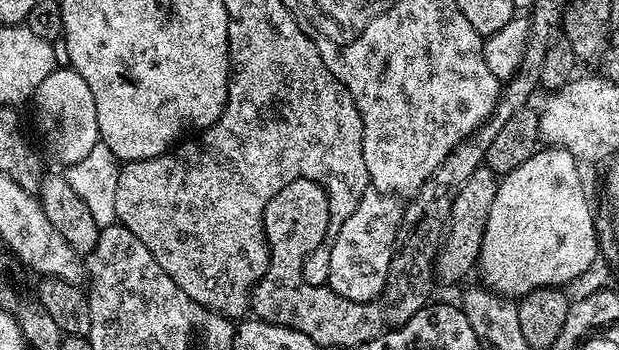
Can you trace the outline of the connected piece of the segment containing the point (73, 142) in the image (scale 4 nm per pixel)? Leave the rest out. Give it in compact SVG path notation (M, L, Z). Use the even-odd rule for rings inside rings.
M57 67L51 71L35 90L33 103L36 103L37 127L45 143L44 152L63 163L62 166L68 167L81 161L101 141L93 93L85 79L70 67Z

